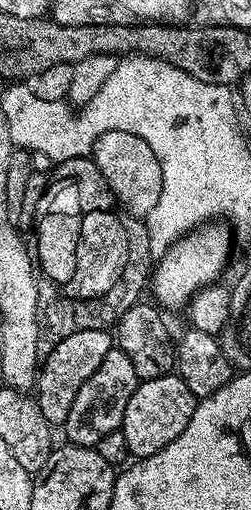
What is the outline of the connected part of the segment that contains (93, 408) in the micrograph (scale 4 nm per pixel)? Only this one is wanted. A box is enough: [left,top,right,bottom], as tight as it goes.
[62,349,137,447]

